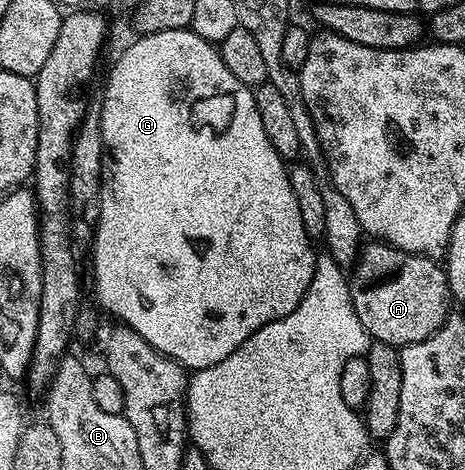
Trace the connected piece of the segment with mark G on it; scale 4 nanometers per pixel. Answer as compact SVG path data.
M190 28L164 30L134 38L110 68L100 111L104 175L98 225L94 228L94 239L89 249L90 264L94 267L97 307L103 313L111 312L118 319L115 321L134 330L161 356L175 360L187 370L216 366L216 362L224 362L224 358L228 358L228 354L232 354L232 350L236 350L236 346L243 344L249 336L256 334L256 330L292 314L292 310L300 306L300 298L304 298L314 277L316 251L310 245L313 244L312 237L304 230L304 222L300 219L287 161L276 154L276 146L272 146L272 142L268 142L268 134L264 134L252 88L228 70L221 60L219 49L211 41L200 38Z

